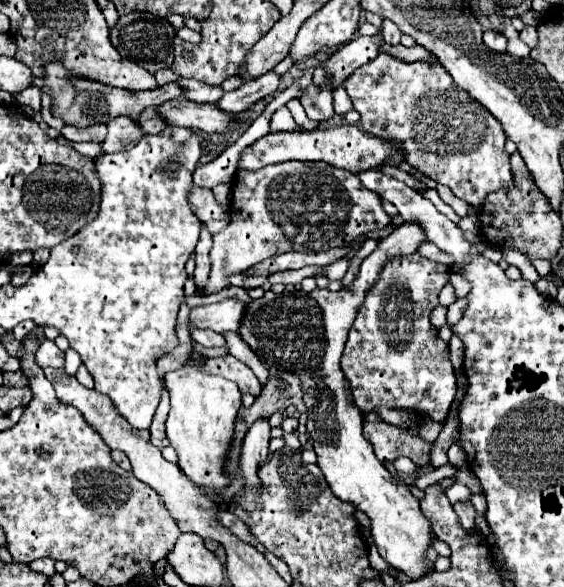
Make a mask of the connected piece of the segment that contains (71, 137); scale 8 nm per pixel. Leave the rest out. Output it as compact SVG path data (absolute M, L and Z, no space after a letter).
M67 125L63 129L63 135L67 141L93 141L93 143L101 143L107 135L107 125L91 125L89 129L73 129L71 125Z

